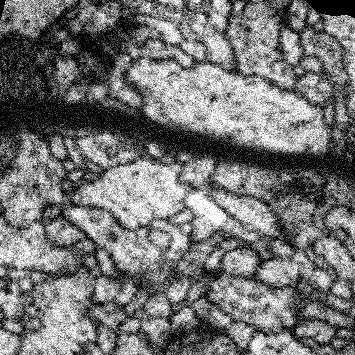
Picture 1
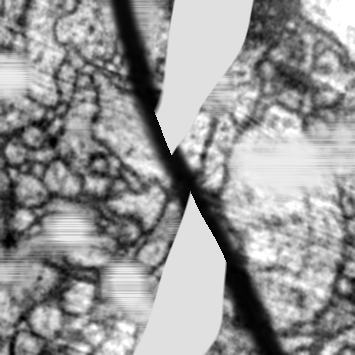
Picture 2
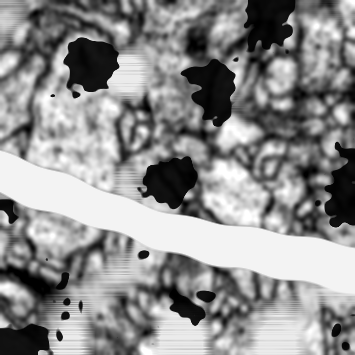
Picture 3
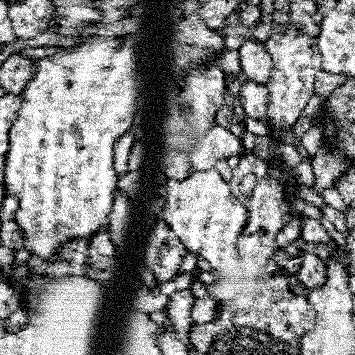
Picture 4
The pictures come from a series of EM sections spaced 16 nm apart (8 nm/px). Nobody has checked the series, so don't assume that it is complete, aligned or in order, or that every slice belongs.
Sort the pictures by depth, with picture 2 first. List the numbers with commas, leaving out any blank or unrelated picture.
2, 3, 1, 4

